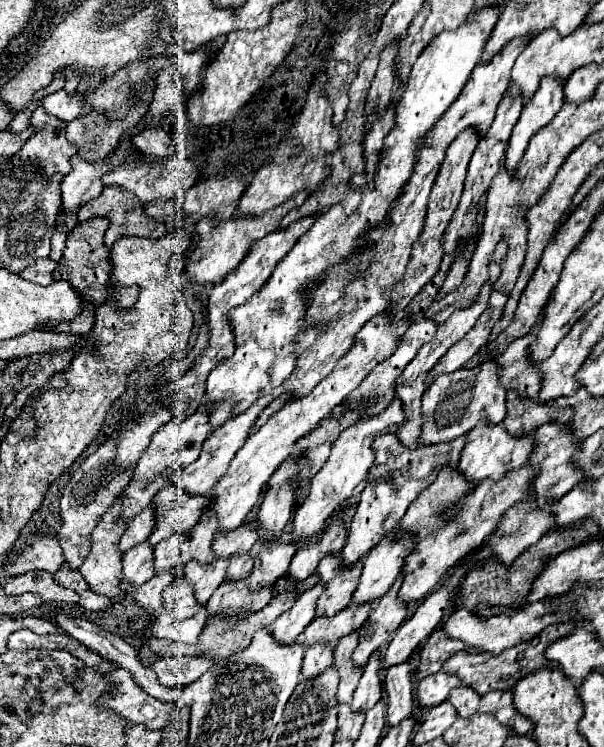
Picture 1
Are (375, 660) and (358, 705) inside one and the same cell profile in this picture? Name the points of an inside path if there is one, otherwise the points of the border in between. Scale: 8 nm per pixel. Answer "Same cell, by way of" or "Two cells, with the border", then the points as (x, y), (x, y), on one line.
Same cell, by way of (365, 683)

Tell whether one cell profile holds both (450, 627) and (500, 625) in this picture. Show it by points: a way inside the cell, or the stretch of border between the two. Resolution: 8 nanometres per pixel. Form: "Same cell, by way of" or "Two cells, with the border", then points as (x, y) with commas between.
Same cell, by way of (476, 635)

